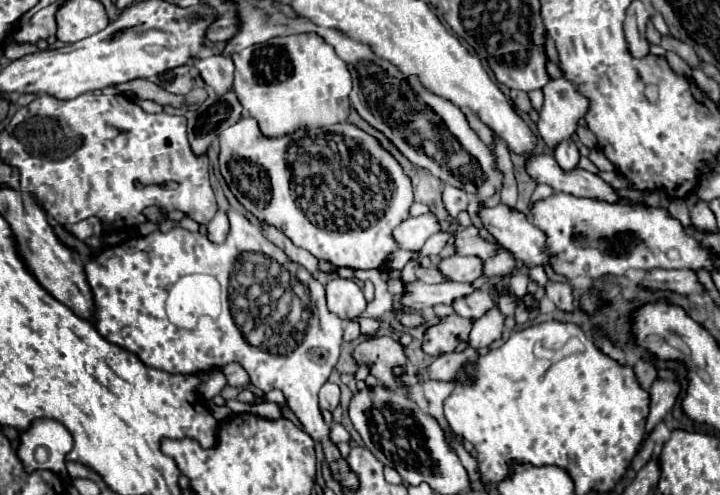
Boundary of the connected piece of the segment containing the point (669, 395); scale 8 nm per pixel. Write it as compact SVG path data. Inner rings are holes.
M656 380L650 388L652 394L652 406L650 406L650 414L648 414L648 432L664 420L664 416L672 410L674 402L680 396L680 384L676 380Z

